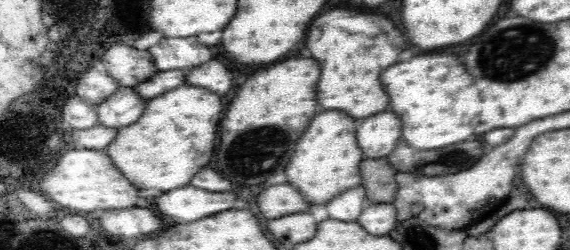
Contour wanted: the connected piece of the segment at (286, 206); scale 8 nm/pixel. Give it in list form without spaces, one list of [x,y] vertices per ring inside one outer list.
[[[275,184],[263,190],[257,198],[259,210],[265,218],[279,218],[283,214],[293,214],[293,212],[309,212],[311,206],[305,202],[303,194],[295,190],[291,184]]]

